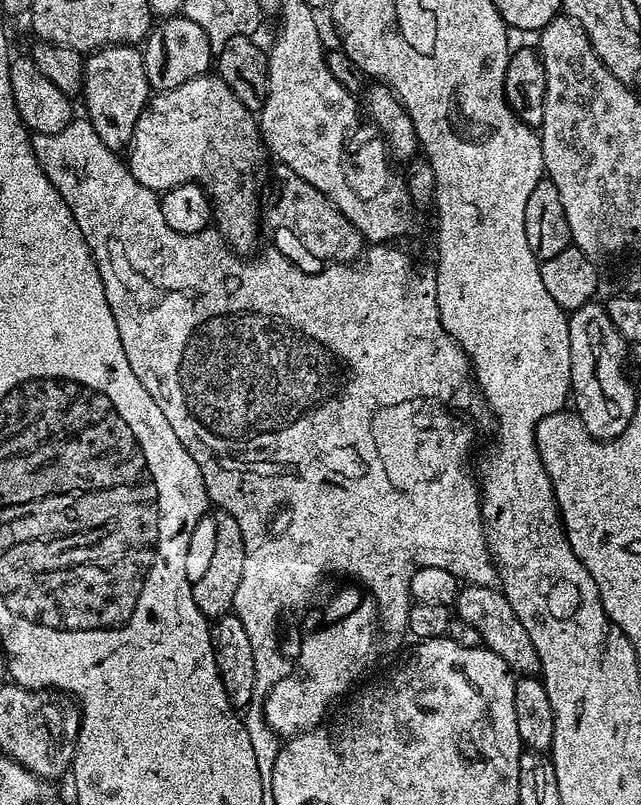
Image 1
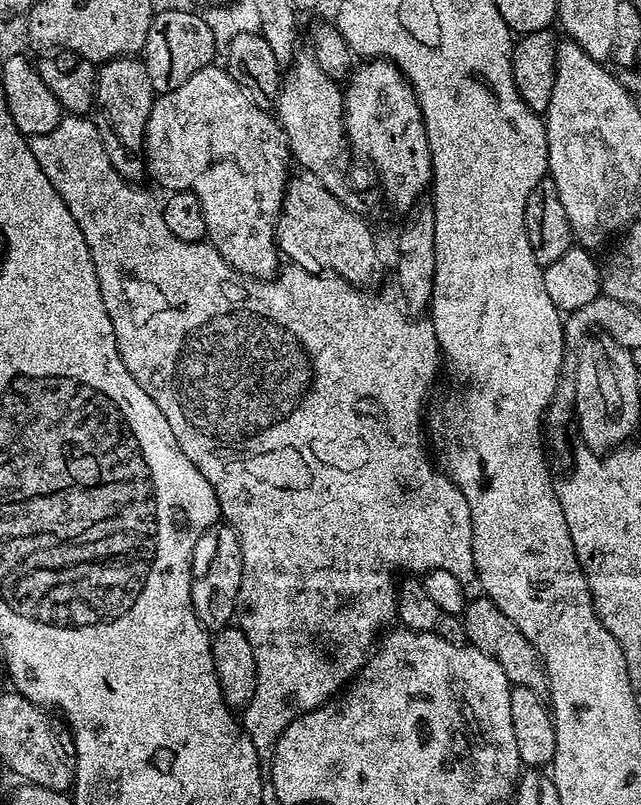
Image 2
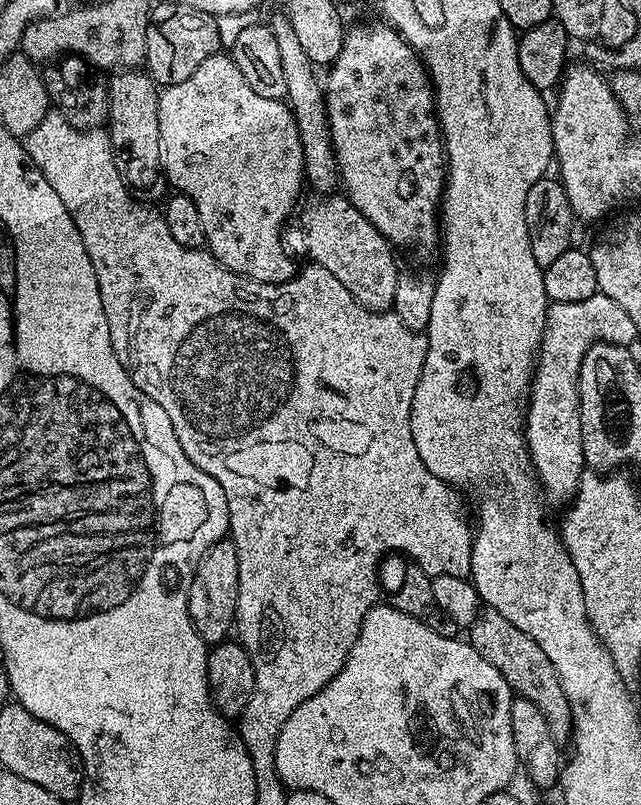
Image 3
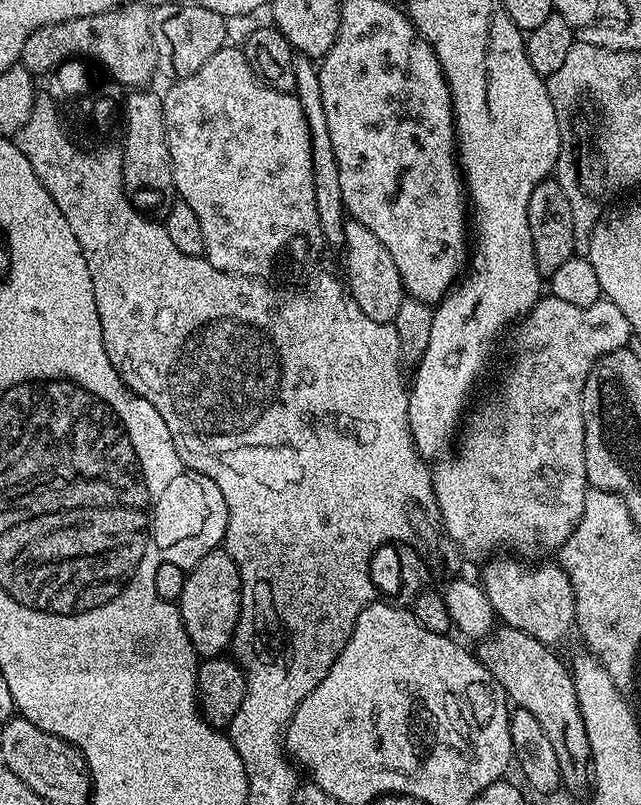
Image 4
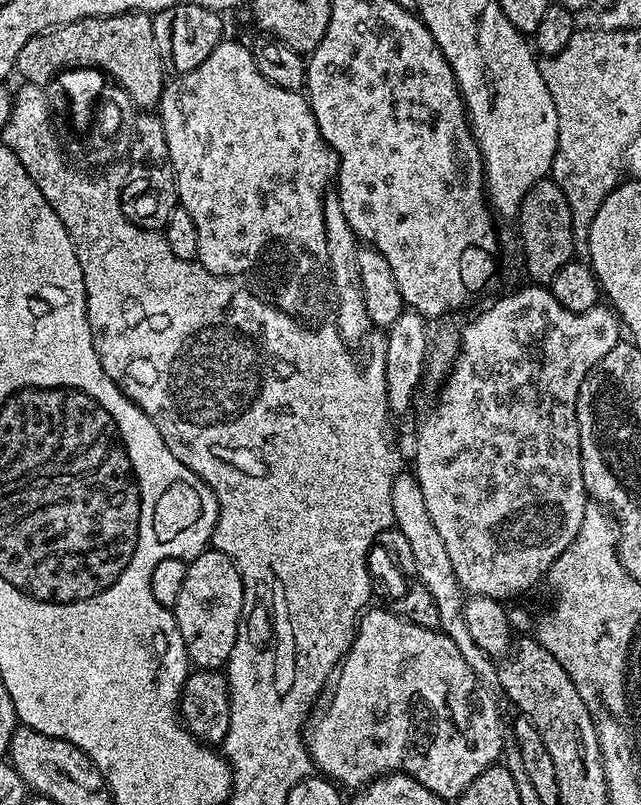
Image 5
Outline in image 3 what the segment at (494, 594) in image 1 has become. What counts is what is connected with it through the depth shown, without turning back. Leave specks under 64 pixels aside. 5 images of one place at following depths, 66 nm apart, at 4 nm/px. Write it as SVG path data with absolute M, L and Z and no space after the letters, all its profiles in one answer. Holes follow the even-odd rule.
M485 607L477 615L467 632L468 643L478 650L478 654L482 654L482 658L486 658L486 662L490 662L490 666L494 666L494 670L498 670L498 674L502 674L502 678L506 678L513 693L534 702L534 706L542 710L546 722L550 722L550 734L554 734L554 742L561 746L567 745L572 735L570 704L566 702L566 694L562 690L562 682L558 682L554 666L550 666L550 658L546 658L538 642L534 642L530 634L522 634L514 622L502 618L502 614L490 607Z

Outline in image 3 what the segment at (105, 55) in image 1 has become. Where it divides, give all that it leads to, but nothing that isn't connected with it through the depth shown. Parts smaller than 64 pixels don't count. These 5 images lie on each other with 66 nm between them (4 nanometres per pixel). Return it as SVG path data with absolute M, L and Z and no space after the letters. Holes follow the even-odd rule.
M120 70L113 76L116 77L107 81L109 110L106 131L112 140L112 154L116 158L120 176L135 200L163 201L170 185L164 179L164 169L160 162L158 102L161 89L144 70Z

